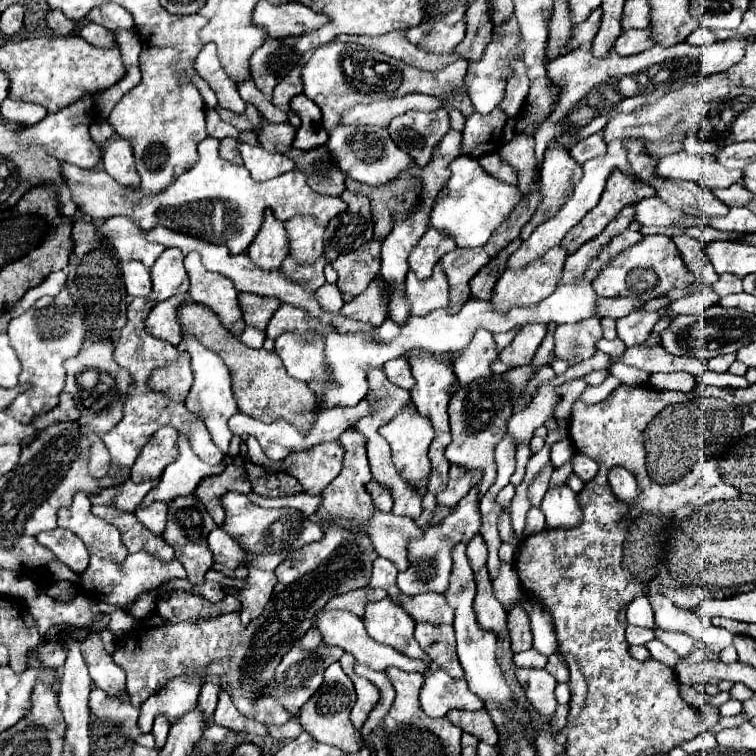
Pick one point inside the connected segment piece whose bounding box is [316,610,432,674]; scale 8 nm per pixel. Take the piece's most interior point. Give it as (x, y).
(338, 628)

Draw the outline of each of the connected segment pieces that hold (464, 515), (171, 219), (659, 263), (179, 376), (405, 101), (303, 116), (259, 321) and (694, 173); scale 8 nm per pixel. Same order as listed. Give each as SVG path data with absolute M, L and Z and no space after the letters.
M472 490L458 502L458 506L448 514L442 522L424 530L420 538L410 538L408 542L408 570L398 574L398 588L406 596L416 596L424 592L446 592L452 572L452 550L456 544L468 544L480 530L480 514L478 514L478 490Z
M206 138L206 140L200 142L200 160L198 160L196 166L192 166L188 172L178 176L176 182L172 182L168 188L160 190L158 194L150 194L150 196L146 196L140 186L118 184L108 172L98 170L98 168L96 170L84 170L84 168L78 168L74 164L62 164L62 174L68 182L68 188L72 192L74 202L78 204L78 208L84 214L92 216L94 220L108 220L112 216L128 216L128 218L140 222L140 226L144 230L152 230L154 226L164 226L168 230L182 232L182 234L194 236L194 238L202 238L202 240L218 244L218 246L228 246L228 250L234 256L240 254L240 252L246 252L246 248L252 244L252 240L256 238L256 234L258 234L258 230L264 222L266 210L270 210L274 214L274 218L280 220L280 222L286 222L286 220L290 220L292 216L298 216L298 214L310 214L324 226L336 214L346 210L346 202L342 198L320 196L318 192L314 192L306 184L304 174L298 168L294 168L290 172L284 172L284 174L280 174L272 180L266 180L266 182L252 180L252 176L248 174L248 170L244 166L236 166L236 164L232 164L228 160L222 160L218 156L218 140L216 138Z
M644 236L638 244L626 248L616 254L594 278L592 288L598 296L616 298L616 296L632 296L640 300L650 300L662 296L672 288L684 288L694 282L692 272L684 266L672 238L668 236Z
M182 342L176 346L176 350L180 352L180 360L176 364L172 364L172 366L154 370L152 378L150 378L150 386L154 390L166 392L174 400L184 400L190 386L192 386L192 370L190 370L190 358L184 352Z
M408 94L378 100L372 104L358 104L352 110L342 114L342 124L374 124L374 126L388 126L392 118L406 114L408 110L436 110L440 108L440 100L436 96L424 94Z
M298 94L292 98L292 110L300 116L302 126L296 132L294 146L300 150L314 150L316 146L324 146L328 142L328 132L322 126L322 114L320 108L308 100L304 94Z
M242 292L238 296L240 308L244 314L246 324L254 324L256 328L264 330L268 324L268 318L272 318L276 306L280 306L280 300L268 298L268 296L258 296L258 294L246 294Z
M684 150L678 154L664 156L656 164L654 174L666 180L690 180L708 190L726 188L736 182L742 182L742 172L728 172L716 162L712 154L690 156Z

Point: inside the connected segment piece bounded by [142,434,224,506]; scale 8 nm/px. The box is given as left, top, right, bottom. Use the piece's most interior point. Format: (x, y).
(180, 478)

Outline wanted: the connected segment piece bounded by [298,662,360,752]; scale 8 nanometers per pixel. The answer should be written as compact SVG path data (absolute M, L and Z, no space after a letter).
M334 662L326 668L326 676L324 676L324 684L320 686L320 690L316 690L316 694L300 708L300 724L302 728L312 734L312 738L316 738L322 744L332 744L342 748L344 752L358 752L360 746L354 740L354 726L350 722L350 710L356 702L356 692L354 692L354 684L352 680L340 670L340 664Z

